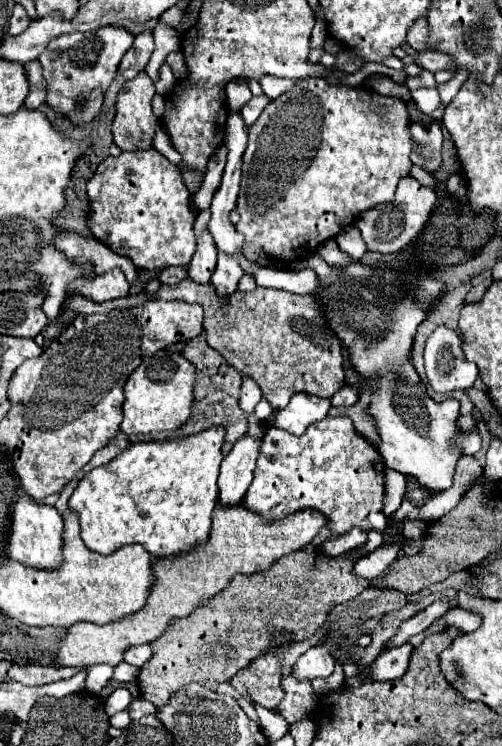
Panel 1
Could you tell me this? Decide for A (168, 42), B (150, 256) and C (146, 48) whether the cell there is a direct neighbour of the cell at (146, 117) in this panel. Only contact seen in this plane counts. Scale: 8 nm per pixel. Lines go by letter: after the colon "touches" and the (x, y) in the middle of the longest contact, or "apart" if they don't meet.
A: touches (149, 76)
B: touches (136, 149)
C: touches (135, 76)

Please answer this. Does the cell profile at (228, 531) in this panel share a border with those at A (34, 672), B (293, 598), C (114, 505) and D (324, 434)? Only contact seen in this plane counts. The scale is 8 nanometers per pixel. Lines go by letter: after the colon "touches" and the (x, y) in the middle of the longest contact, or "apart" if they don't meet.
A: touches (71, 666)
B: touches (223, 589)
C: touches (195, 548)
D: touches (285, 516)

